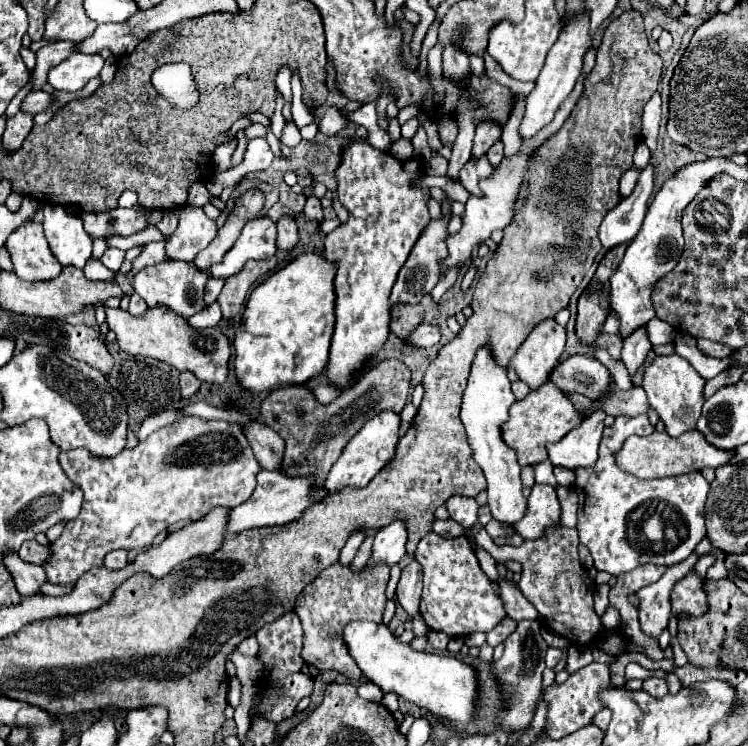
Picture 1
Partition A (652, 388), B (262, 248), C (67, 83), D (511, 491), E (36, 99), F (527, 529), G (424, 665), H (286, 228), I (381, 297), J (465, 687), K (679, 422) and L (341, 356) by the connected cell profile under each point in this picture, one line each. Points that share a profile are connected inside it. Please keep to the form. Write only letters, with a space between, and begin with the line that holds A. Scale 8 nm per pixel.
A K
B
C
D
E
F
G J
H
I L

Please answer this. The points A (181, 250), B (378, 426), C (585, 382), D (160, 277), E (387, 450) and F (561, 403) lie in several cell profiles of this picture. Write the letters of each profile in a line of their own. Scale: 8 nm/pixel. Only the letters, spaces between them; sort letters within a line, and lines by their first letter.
A
B E
C
D
F

